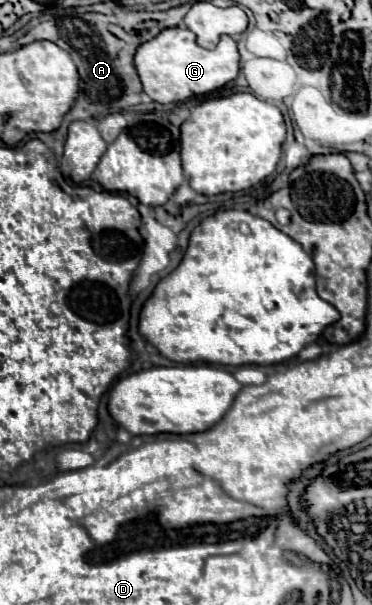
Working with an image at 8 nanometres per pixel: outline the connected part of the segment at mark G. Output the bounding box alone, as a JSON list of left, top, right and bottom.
[135,27,239,103]

